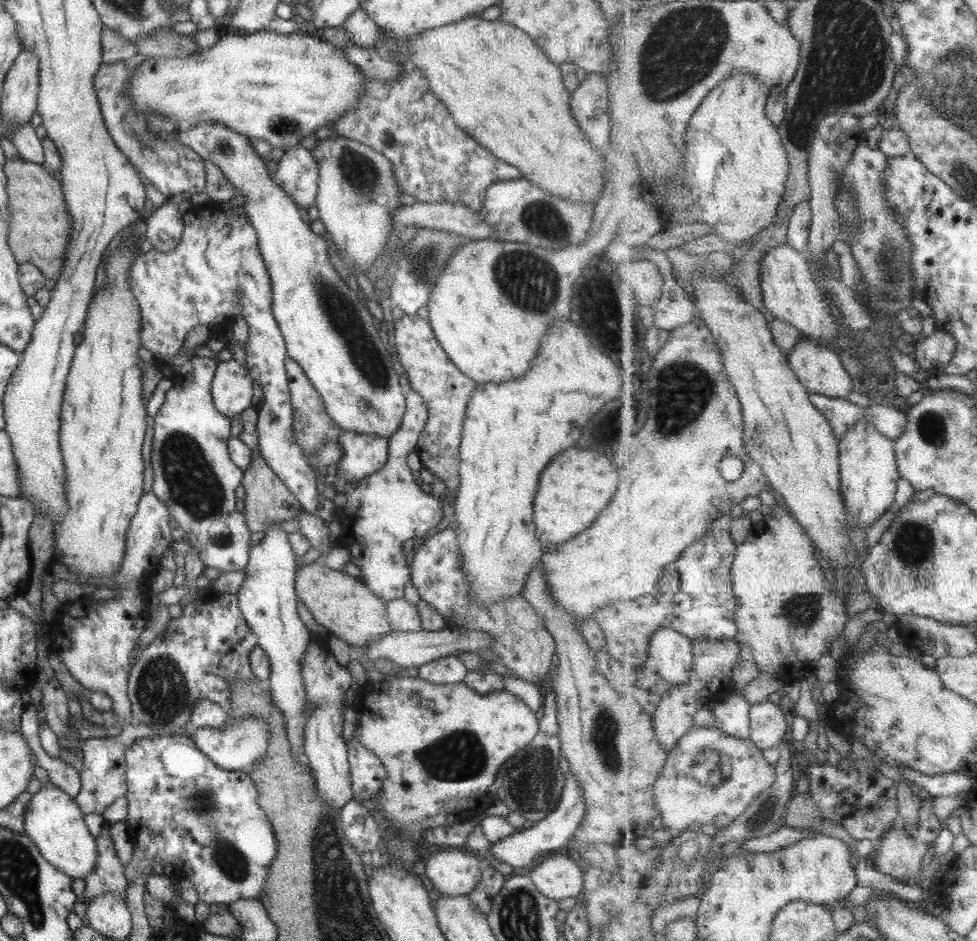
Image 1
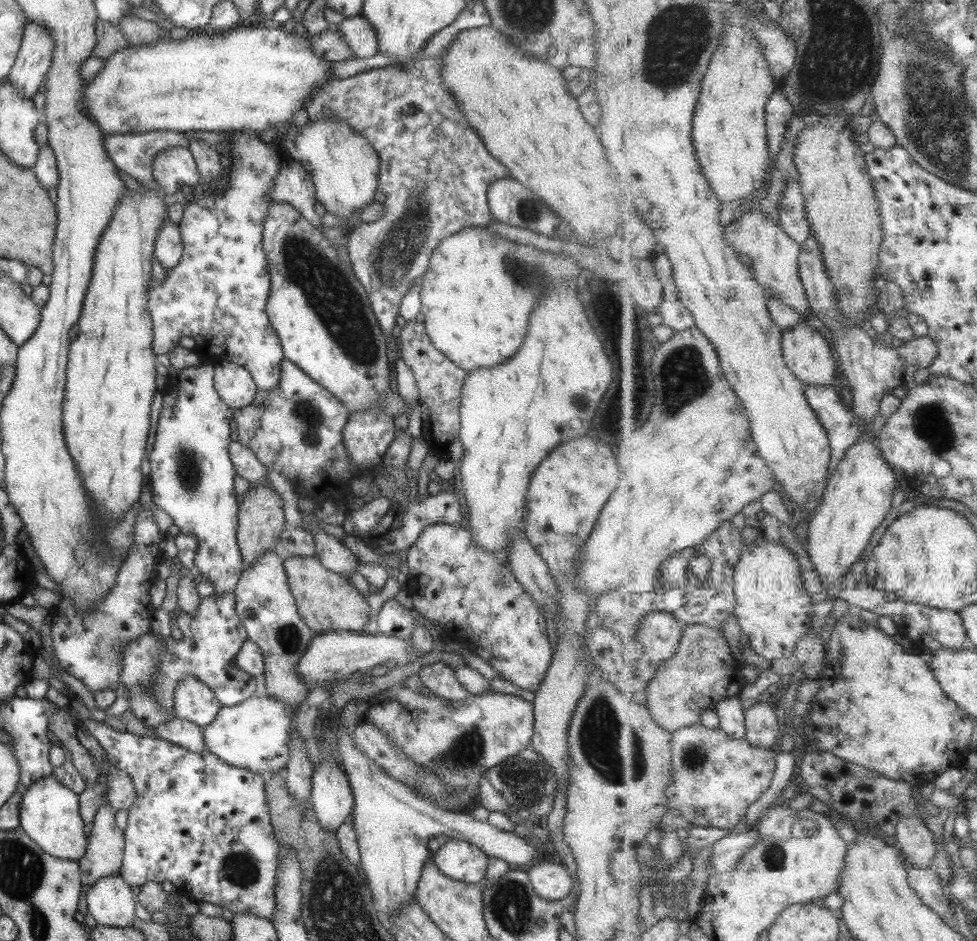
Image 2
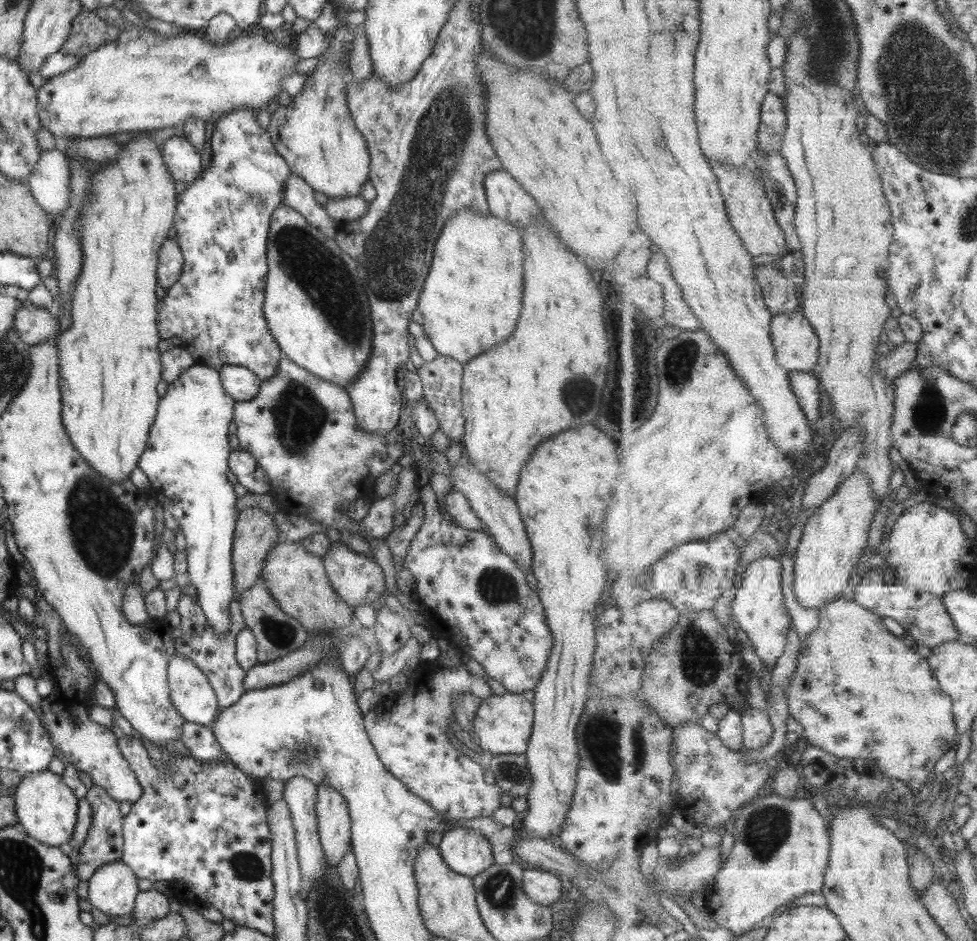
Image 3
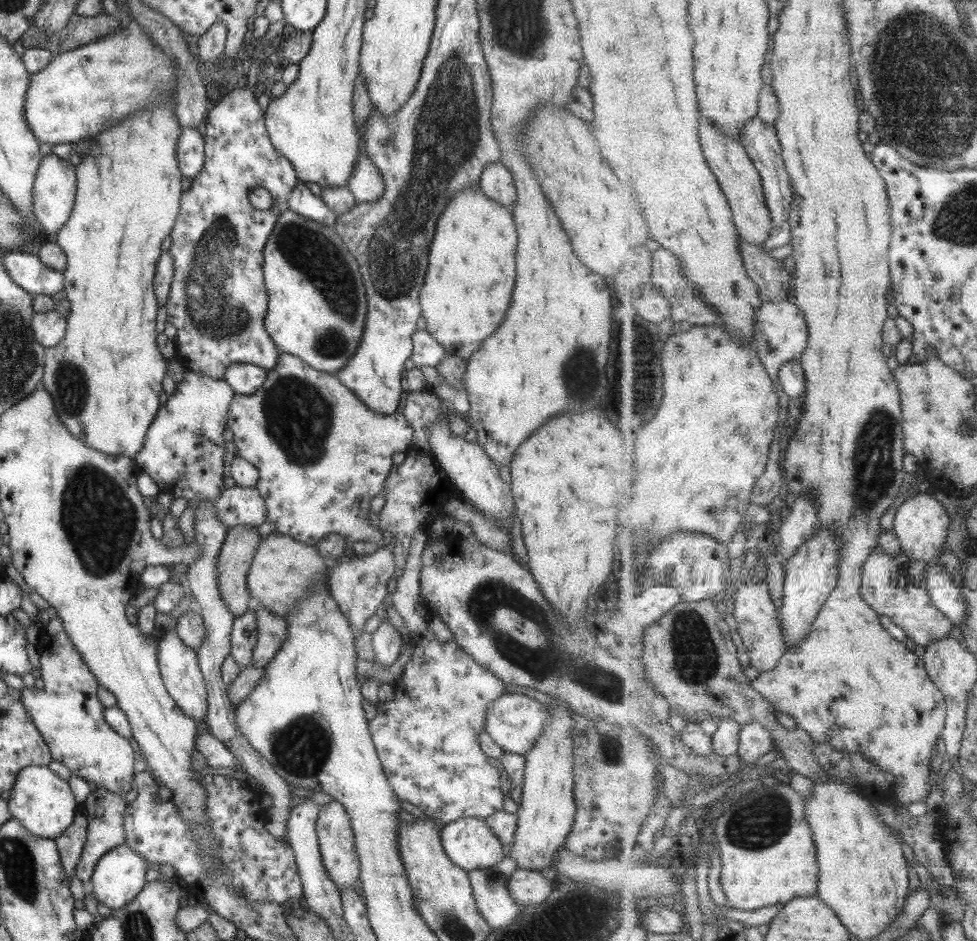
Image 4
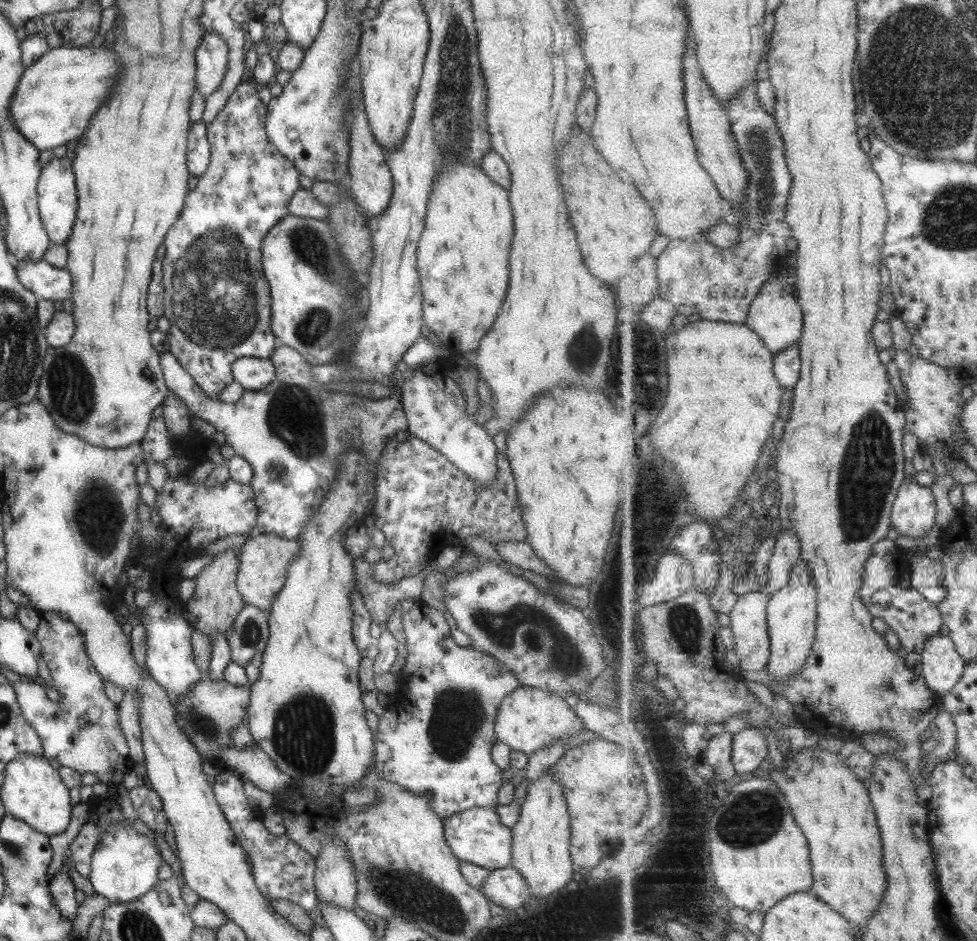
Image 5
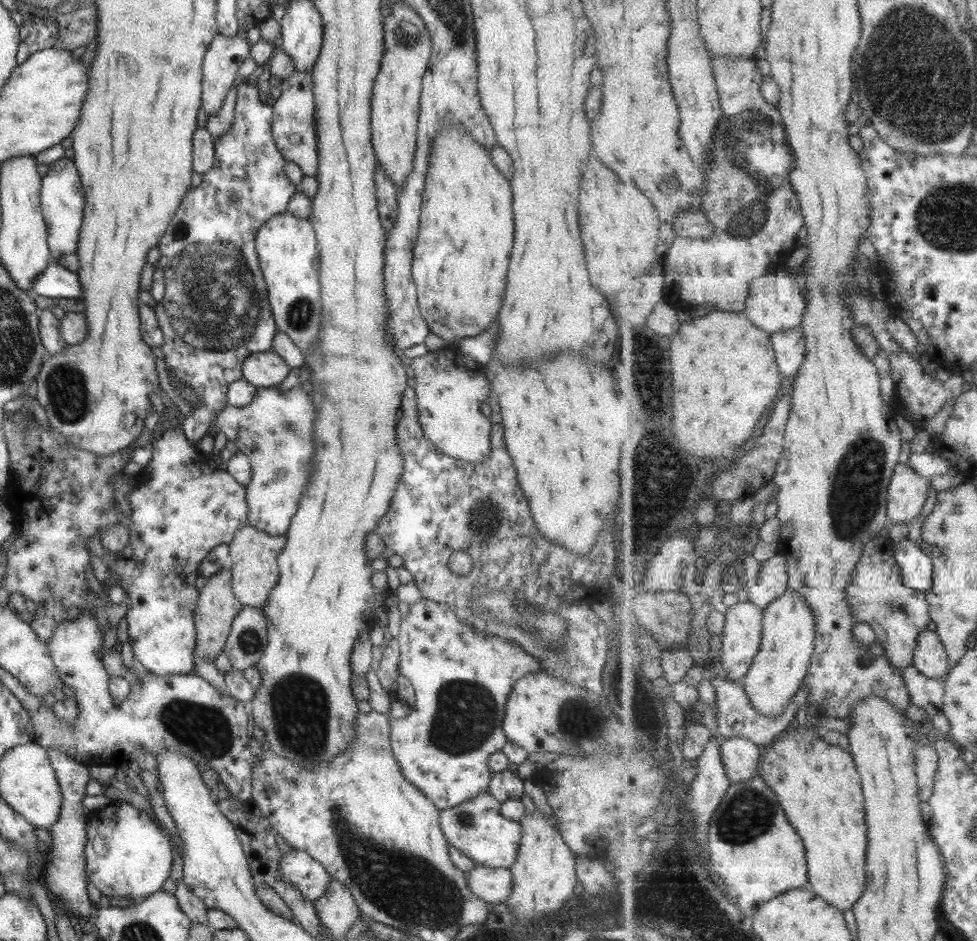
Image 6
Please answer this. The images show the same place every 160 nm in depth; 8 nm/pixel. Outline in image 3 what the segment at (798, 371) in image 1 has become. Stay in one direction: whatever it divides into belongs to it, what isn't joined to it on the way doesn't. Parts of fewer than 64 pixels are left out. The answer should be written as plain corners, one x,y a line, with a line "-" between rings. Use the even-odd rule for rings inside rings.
801,311
774,315
772,333
781,366
788,371
805,371
818,376
820,339
816,327

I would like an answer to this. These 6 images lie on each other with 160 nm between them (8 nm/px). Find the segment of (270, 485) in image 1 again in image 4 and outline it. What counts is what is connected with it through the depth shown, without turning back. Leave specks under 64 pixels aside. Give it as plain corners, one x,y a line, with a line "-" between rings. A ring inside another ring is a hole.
250,525
234,526
226,530
225,540
223,540
219,553
217,553
215,584
217,591
219,591
219,599
223,601
225,609
231,613
233,618
242,616
252,604
245,583
248,569
259,543
261,543
261,536
257,535
257,527

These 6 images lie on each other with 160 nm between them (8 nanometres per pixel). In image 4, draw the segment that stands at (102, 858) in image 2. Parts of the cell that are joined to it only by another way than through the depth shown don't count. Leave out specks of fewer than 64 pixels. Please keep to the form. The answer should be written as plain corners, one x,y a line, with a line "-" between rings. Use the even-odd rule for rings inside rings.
102,788
90,791
86,799
80,805
80,810
85,812
85,817
87,818
87,835
74,874
77,880
80,880
87,888
90,884
90,876
93,872
93,867
97,860
99,860
99,857
103,856
105,851
111,850
118,844
124,842
123,812
125,808
126,804
123,796
113,794

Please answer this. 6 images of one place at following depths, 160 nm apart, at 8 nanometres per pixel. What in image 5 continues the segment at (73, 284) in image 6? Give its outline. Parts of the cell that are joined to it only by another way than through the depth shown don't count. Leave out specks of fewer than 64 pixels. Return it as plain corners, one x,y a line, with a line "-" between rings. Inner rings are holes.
17,260
19,282
37,299
65,300
72,293
72,280
65,268
58,269
41,260

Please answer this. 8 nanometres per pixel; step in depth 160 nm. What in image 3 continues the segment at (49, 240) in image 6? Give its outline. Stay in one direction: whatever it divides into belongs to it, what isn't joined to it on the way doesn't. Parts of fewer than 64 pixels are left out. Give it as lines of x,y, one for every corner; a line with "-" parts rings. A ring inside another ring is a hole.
57,149
40,151
40,157
35,166
32,166
25,182
31,197
49,216
50,220
61,219
61,214
64,213
66,206
69,206
70,164
65,154

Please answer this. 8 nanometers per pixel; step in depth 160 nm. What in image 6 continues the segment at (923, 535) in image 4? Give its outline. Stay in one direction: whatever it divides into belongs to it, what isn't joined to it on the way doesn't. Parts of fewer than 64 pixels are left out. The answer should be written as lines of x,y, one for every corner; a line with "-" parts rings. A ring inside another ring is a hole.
898,464
888,488
888,515
894,523
907,523
921,514
929,498
929,482
914,468

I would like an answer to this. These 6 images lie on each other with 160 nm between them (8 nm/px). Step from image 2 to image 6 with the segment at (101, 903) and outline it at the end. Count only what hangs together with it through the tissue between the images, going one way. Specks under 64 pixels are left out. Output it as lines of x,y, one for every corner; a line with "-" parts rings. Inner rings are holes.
110,800
104,808
87,815
87,840
84,846
86,878
101,896
121,896
138,901
162,890
171,872
171,846
167,836
145,814
129,803

